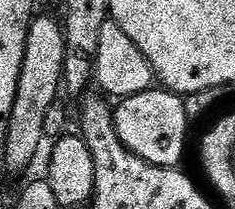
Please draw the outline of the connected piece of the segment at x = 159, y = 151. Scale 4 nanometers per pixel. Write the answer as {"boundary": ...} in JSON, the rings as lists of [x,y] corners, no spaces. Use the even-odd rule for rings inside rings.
{"boundary":[[[153,88],[138,96],[123,99],[115,107],[112,126],[125,148],[152,166],[176,168],[184,158],[184,145],[188,142],[190,123],[184,98],[173,94],[171,90]]]}

